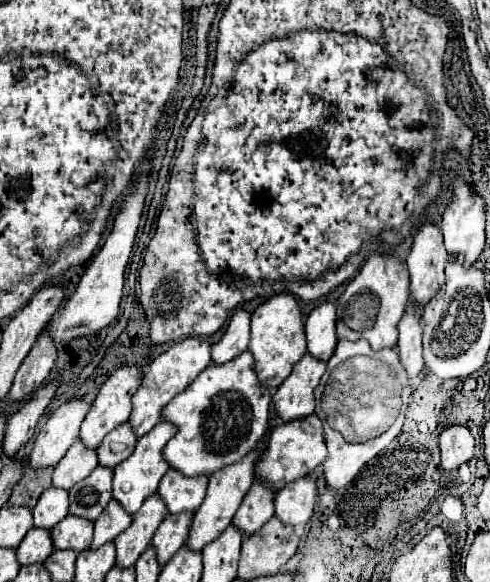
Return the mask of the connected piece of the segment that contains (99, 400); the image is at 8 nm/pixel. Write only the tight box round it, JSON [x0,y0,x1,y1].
[79,366,141,450]

